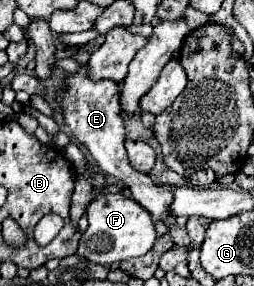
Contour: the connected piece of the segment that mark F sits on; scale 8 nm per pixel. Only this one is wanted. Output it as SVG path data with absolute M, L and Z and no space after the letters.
M121 193L99 195L89 205L87 217L89 217L89 227L79 241L77 253L99 265L111 265L131 257L141 257L153 247L157 239L151 215L135 199L127 199Z

